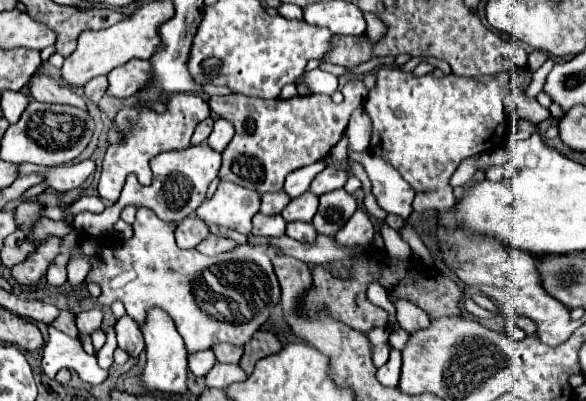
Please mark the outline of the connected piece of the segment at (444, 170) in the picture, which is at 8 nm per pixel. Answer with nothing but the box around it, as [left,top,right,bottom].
[365,67,495,213]

